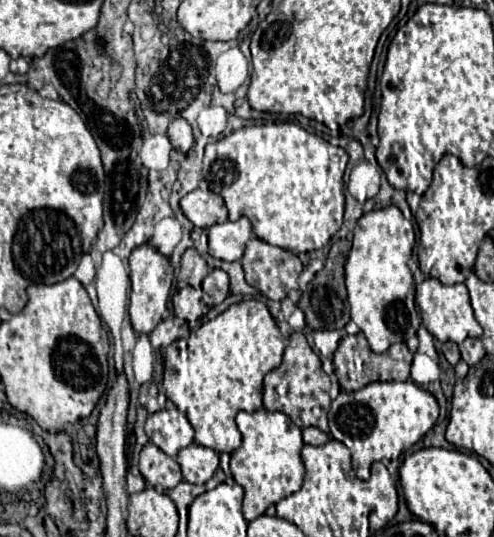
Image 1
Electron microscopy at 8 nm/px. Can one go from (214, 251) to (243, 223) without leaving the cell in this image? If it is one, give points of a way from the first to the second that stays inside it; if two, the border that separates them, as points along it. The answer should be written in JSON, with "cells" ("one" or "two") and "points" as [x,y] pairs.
{"cells":"one","points":[[237,244]]}

